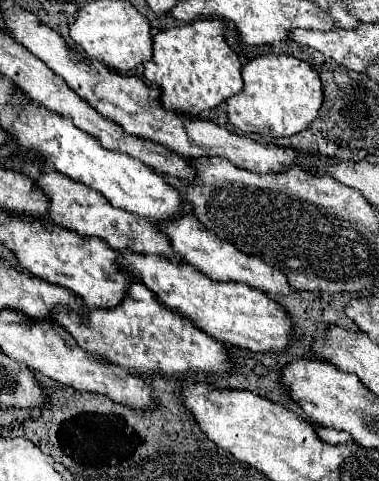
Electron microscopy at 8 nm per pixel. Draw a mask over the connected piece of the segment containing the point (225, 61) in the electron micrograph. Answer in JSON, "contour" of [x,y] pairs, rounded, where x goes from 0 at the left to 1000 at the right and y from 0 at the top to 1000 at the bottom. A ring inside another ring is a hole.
{"contour":[[[515,42],[515,46],[499,46],[499,50],[483,50],[483,54],[462,54],[462,58],[446,58],[446,62],[430,62],[420,67],[409,79],[404,79],[404,125],[398,129],[383,129],[377,133],[377,162],[388,175],[420,175],[430,195],[425,195],[425,216],[435,216],[446,229],[467,229],[467,233],[493,233],[504,241],[525,241],[530,229],[557,229],[557,225],[573,225],[583,212],[594,212],[604,200],[620,200],[641,187],[641,162],[636,162],[636,125],[625,116],[625,108],[599,91],[594,83],[594,62],[599,54],[583,46],[583,42]]]}

